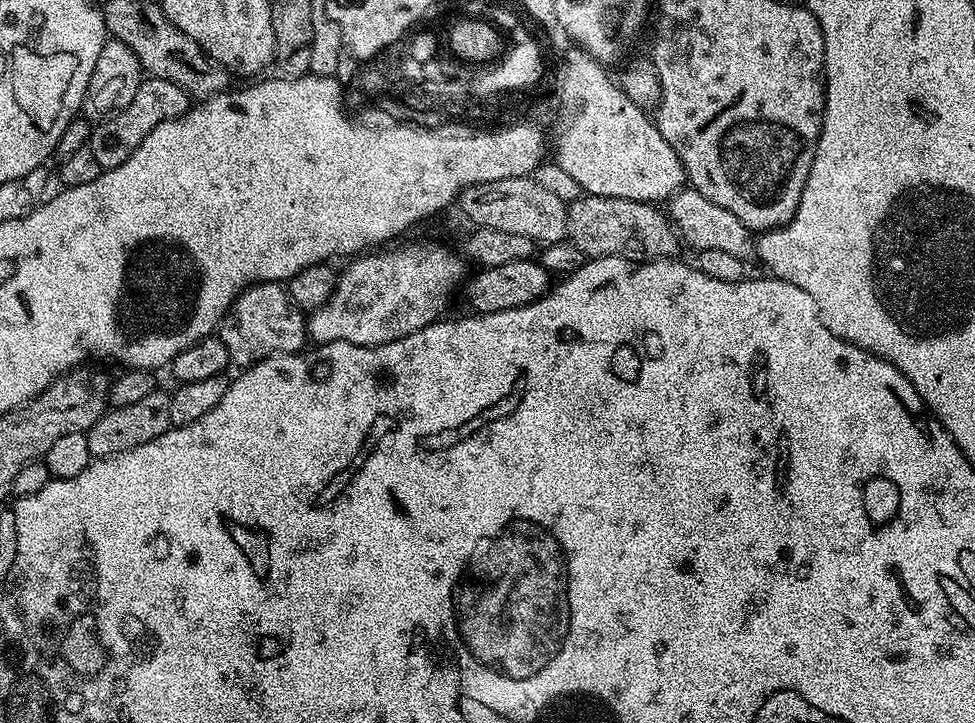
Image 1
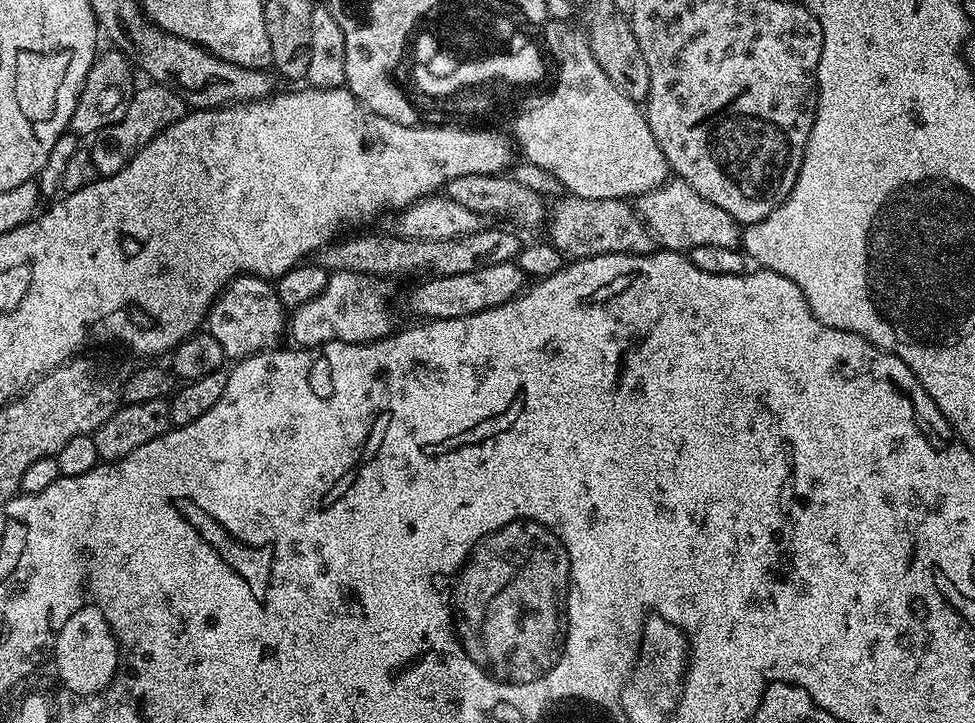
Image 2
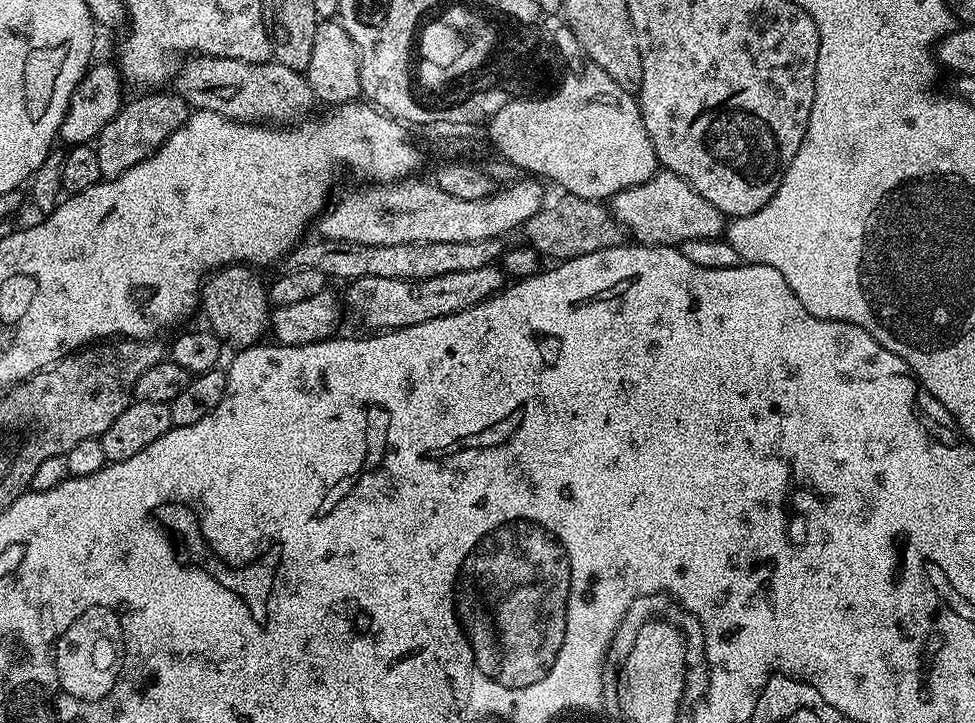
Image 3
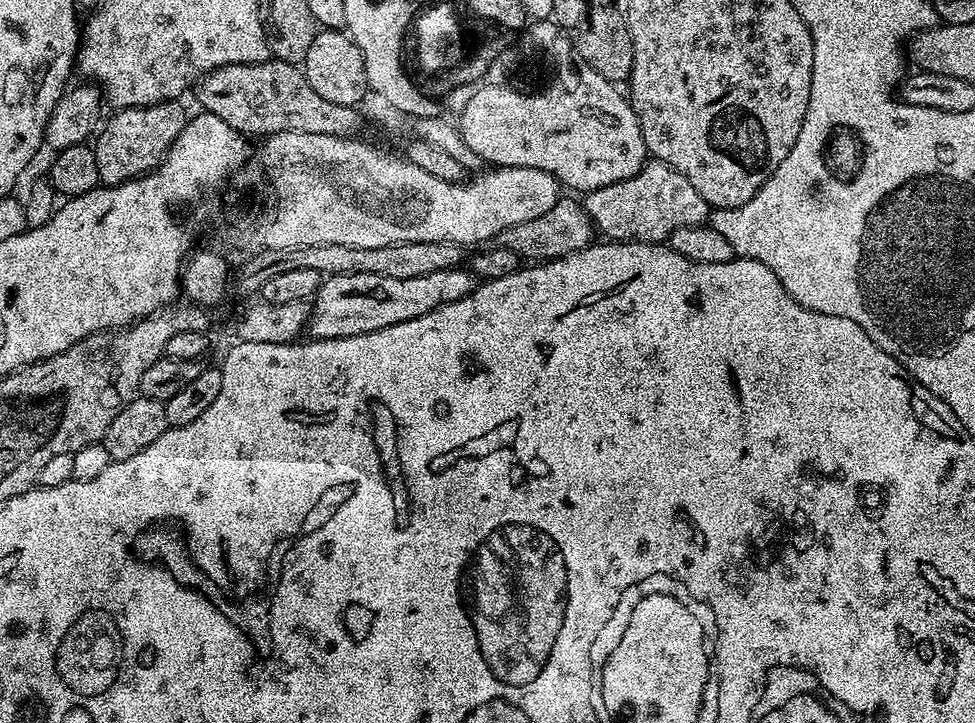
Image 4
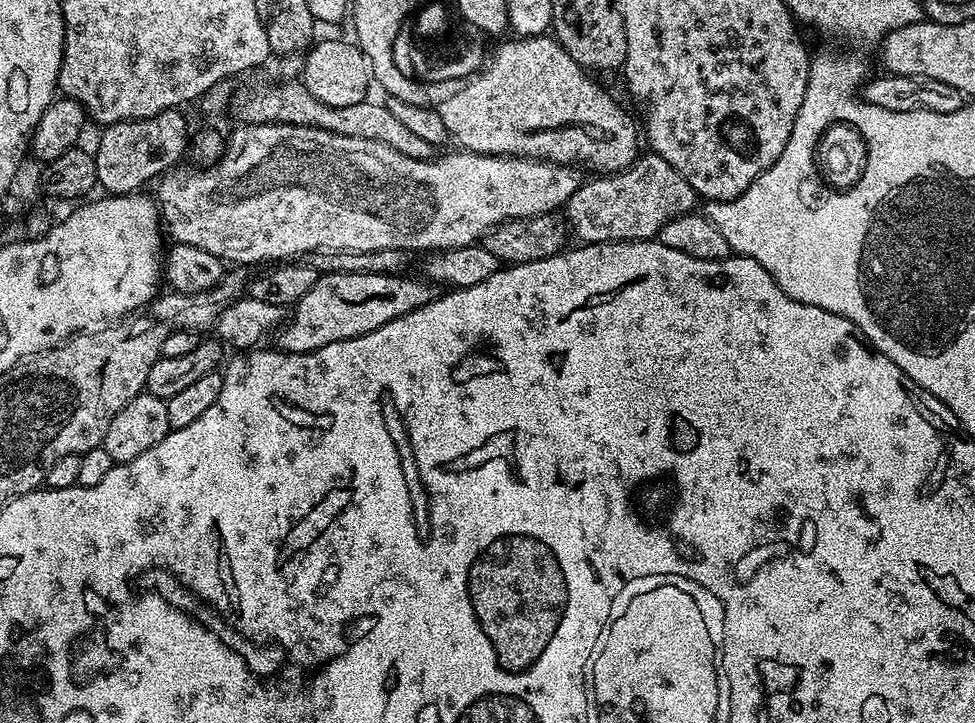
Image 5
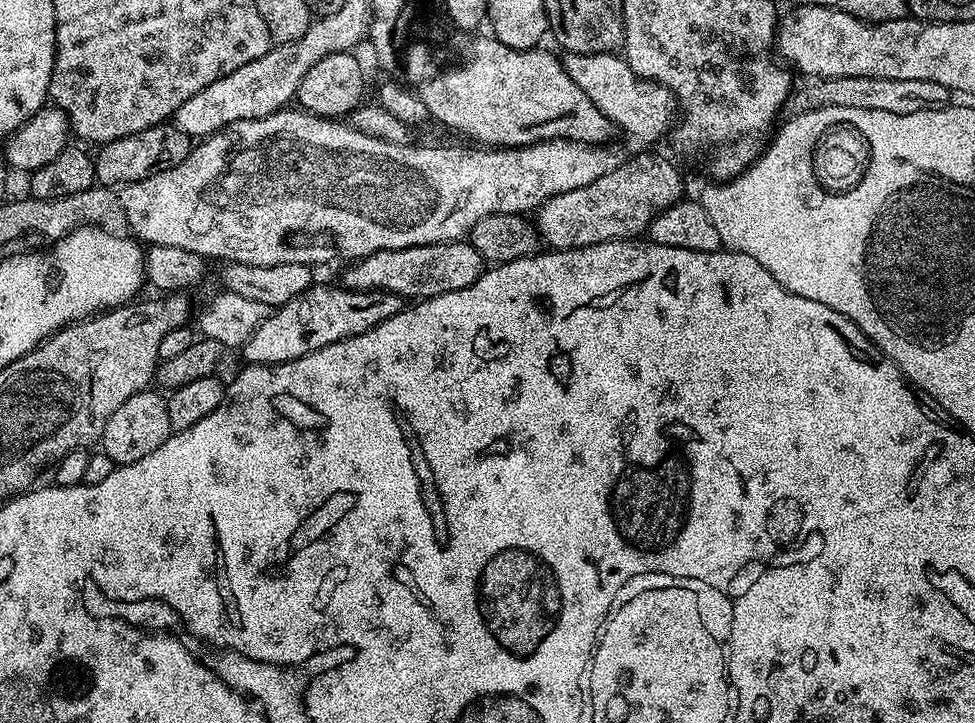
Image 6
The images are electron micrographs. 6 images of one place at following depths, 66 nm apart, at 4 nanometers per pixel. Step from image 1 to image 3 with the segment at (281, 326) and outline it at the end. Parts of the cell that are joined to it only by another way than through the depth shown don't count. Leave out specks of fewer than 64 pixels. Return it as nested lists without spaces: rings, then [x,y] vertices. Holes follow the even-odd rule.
[[[238,267],[225,271],[203,297],[202,320],[208,323],[205,324],[207,331],[218,338],[225,353],[239,354],[273,343],[272,332],[274,336],[276,328],[274,316],[278,305],[272,299],[271,287],[260,276],[262,275],[259,271],[250,268]]]

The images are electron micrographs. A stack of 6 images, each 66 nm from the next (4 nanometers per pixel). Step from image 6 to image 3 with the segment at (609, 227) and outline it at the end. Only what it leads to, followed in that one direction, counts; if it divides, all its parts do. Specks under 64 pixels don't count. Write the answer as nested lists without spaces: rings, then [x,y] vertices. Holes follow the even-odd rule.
[[[675,174],[661,175],[660,179],[652,184],[627,193],[622,202],[622,212],[627,223],[631,227],[633,224],[652,246],[680,248],[698,240],[722,242],[728,240],[734,232],[732,217],[718,210],[714,202],[706,202],[706,198],[702,198],[702,194],[698,194],[698,190],[694,190],[694,186],[690,186],[688,180]]]

